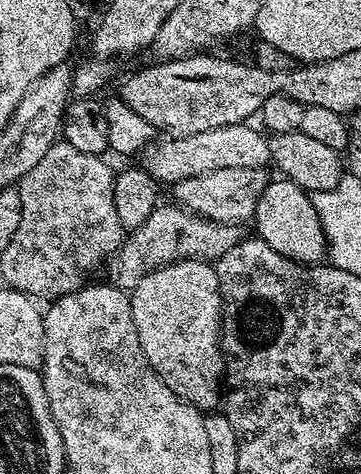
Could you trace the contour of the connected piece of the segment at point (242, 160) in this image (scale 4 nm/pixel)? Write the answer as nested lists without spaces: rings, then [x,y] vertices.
[[[248,123],[206,129],[204,133],[194,133],[192,137],[185,139],[164,137],[161,140],[161,143],[153,142],[143,155],[145,154],[144,159],[149,163],[145,164],[150,168],[152,176],[164,185],[175,185],[182,179],[210,173],[214,169],[267,168],[272,158],[267,138],[263,134],[260,136]]]

